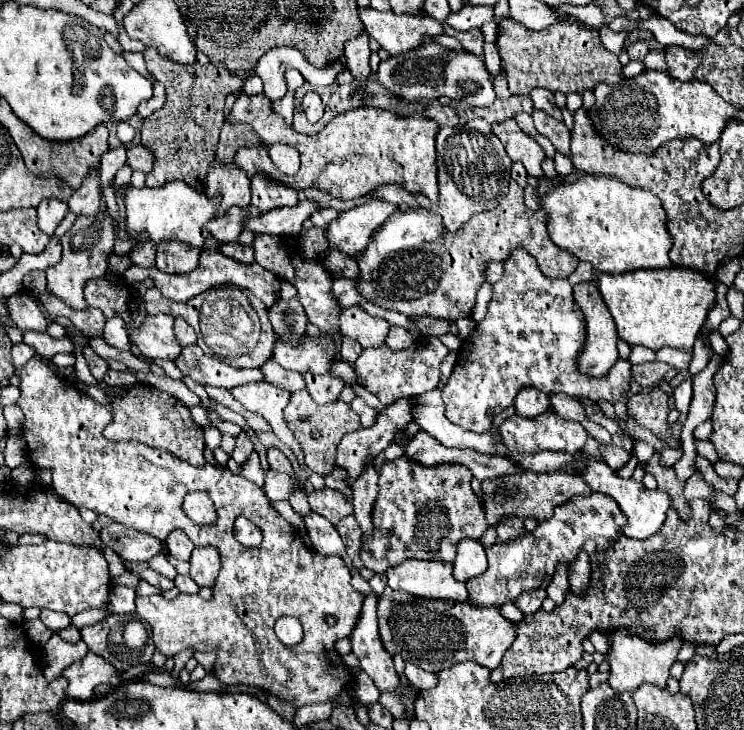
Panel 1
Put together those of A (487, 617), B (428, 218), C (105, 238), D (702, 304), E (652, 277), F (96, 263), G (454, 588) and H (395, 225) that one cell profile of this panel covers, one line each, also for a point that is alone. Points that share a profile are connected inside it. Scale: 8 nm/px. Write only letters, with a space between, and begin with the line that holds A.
A
B H
C F
D E
G

